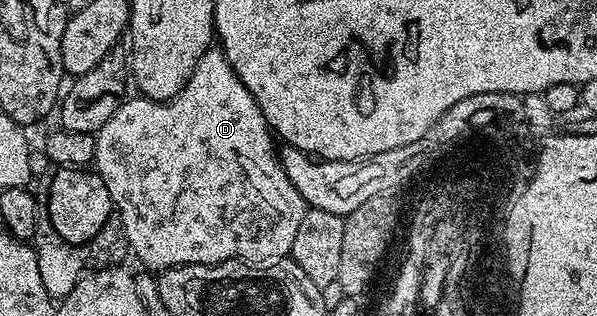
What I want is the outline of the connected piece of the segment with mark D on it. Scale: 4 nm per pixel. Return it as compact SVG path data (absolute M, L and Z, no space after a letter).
M210 47L197 60L191 79L183 87L183 91L179 91L179 95L175 95L170 101L152 101L150 97L140 95L133 95L122 101L119 111L115 111L115 115L111 115L111 119L107 119L107 123L103 123L103 127L95 134L93 161L96 173L103 179L103 183L107 183L107 191L113 200L115 213L122 219L132 256L137 256L145 264L142 266L149 271L160 271L180 265L218 265L234 259L246 263L272 263L288 258L307 206L299 191L291 187L291 179L287 179L283 171L279 149L276 144L273 146L273 141L275 142L275 134L269 128L263 111L259 111L259 103L255 103L251 91L243 87L239 75L235 75L231 63L227 63L225 52L219 47Z

